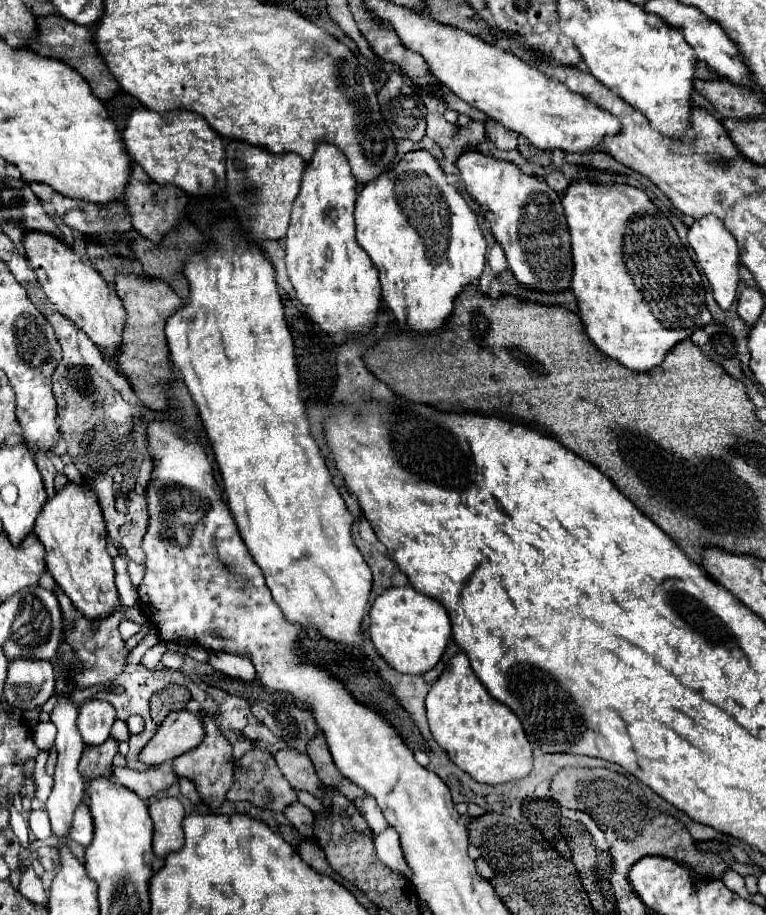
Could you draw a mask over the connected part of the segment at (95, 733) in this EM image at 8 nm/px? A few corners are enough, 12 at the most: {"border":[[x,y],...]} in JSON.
{"border":[[88,700],[78,712],[86,744],[110,736],[116,712],[106,700]]}

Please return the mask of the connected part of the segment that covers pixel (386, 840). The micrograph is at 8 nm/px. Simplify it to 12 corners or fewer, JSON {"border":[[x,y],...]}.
{"border":[[392,826],[374,836],[378,858],[410,878],[398,834]]}

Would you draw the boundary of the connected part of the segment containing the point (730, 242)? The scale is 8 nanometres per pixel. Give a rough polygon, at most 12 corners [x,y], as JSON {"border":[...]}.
{"border":[[716,216],[690,226],[688,242],[730,310],[740,282],[734,236]]}

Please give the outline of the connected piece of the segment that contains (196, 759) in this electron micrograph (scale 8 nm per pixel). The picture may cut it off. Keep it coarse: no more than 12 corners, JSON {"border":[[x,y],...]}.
{"border":[[204,716],[198,748],[174,758],[208,808],[222,806],[234,774],[232,746]]}

